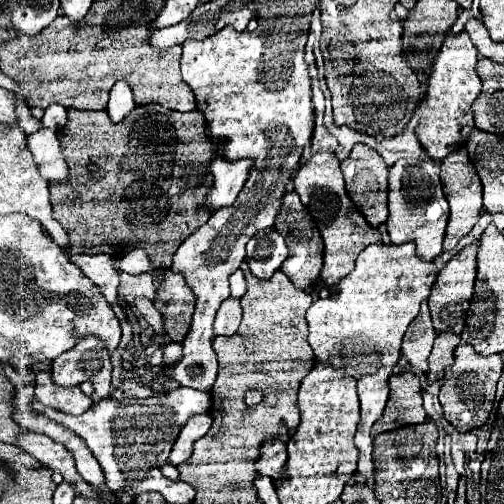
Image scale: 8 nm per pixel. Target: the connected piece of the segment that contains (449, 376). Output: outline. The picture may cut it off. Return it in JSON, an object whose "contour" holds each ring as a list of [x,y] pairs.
{"contour":[[[460,343],[454,351],[454,365],[444,373],[442,387],[440,387],[440,403],[444,409],[444,417],[462,433],[476,429],[486,423],[494,393],[496,393],[496,383],[502,373],[502,357],[500,355],[480,355],[474,351],[472,345]]]}

